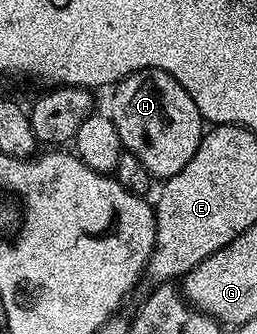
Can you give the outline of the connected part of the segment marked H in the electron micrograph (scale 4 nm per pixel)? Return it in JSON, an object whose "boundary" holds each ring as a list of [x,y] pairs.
{"boundary":[[[152,67],[126,75],[114,84],[114,91],[109,114],[113,125],[117,125],[124,152],[137,157],[156,180],[165,181],[181,173],[189,165],[189,157],[197,153],[205,134],[205,120],[193,105],[193,97],[169,73]]]}

